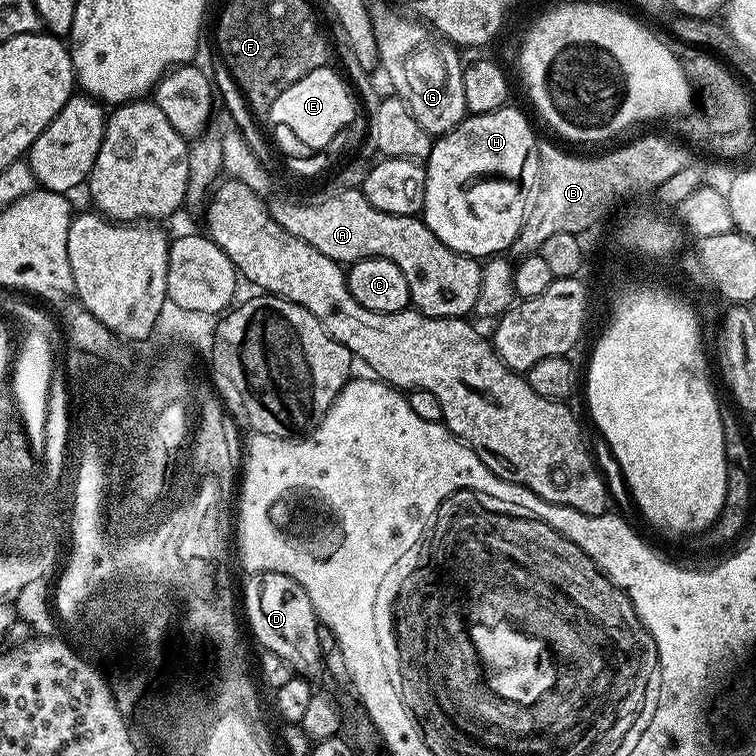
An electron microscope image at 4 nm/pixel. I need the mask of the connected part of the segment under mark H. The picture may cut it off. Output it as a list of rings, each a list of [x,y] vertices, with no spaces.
[[[513,106],[490,114],[465,115],[454,130],[433,143],[424,164],[426,198],[422,219],[450,250],[491,258],[512,247],[528,213],[530,187],[524,175],[539,177],[538,135],[528,116]]]

